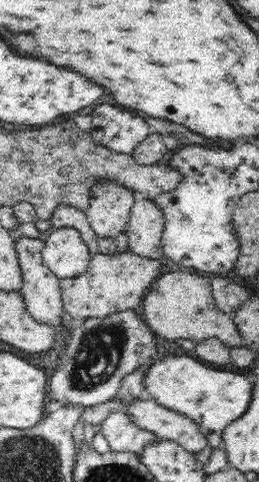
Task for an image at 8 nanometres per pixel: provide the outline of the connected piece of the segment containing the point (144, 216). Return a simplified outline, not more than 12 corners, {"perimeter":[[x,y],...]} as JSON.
{"perimeter":[[135,199],[125,230],[127,251],[164,262],[164,217]]}

